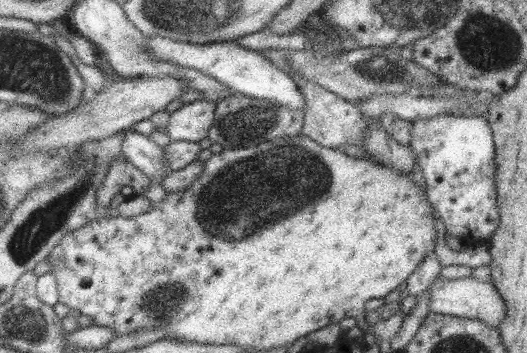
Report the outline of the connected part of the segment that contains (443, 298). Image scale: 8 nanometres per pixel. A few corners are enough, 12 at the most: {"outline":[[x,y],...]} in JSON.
{"outline":[[472,276],[437,281],[430,312],[480,320],[496,330],[507,305]]}

